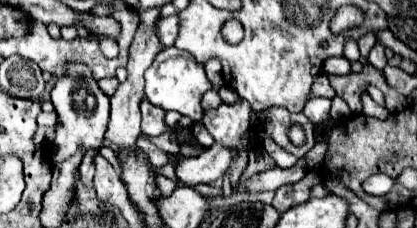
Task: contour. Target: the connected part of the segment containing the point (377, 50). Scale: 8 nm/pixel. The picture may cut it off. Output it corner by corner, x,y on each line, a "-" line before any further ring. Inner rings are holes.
379,40
376,41
375,46
371,49
367,60
369,64
380,70
387,65
385,46

